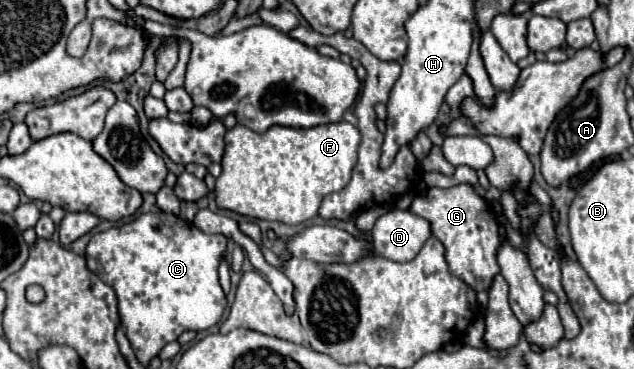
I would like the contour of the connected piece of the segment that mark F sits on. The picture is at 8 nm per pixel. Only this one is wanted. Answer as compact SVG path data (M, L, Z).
M340 121L318 125L310 129L274 125L264 133L254 133L244 125L226 131L226 153L222 157L222 175L216 179L216 205L252 219L279 221L286 225L300 225L318 215L320 203L326 195L340 191L350 181L356 165L360 133L354 125Z

